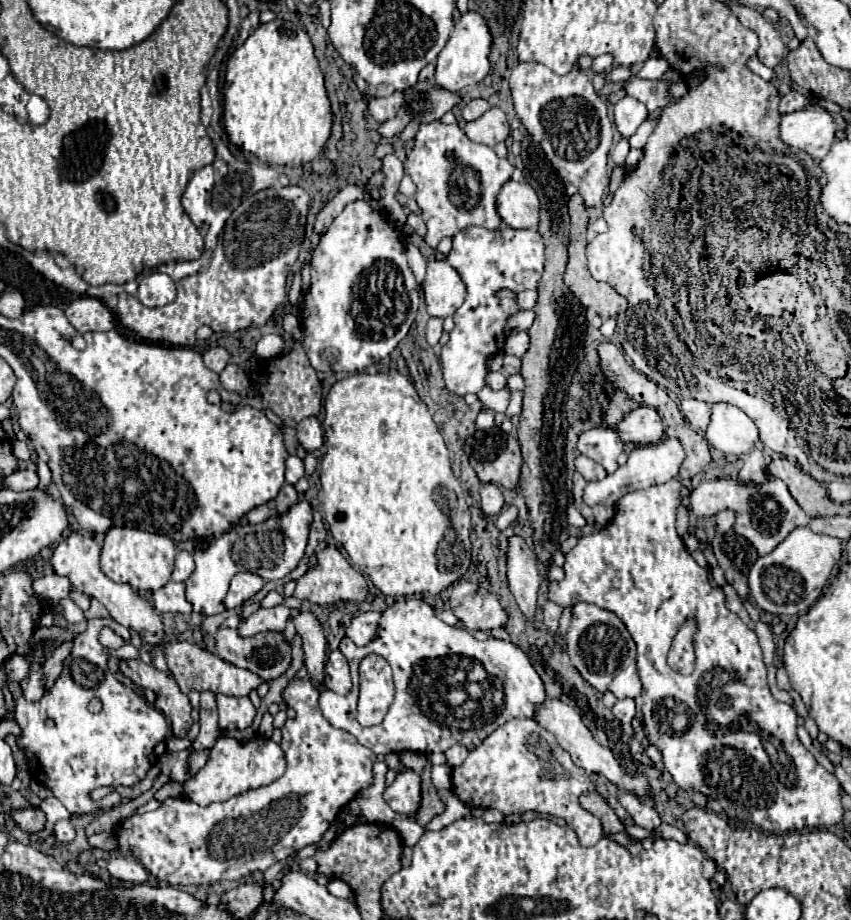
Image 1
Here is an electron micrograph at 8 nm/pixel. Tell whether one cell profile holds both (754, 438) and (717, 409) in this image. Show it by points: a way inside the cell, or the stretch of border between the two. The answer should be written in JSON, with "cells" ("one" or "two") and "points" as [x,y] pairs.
{"cells":"one","points":[[732,430]]}

